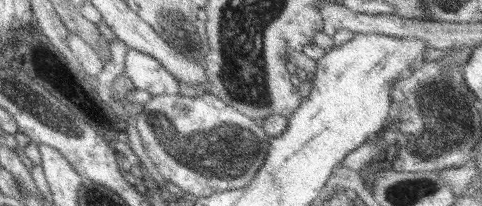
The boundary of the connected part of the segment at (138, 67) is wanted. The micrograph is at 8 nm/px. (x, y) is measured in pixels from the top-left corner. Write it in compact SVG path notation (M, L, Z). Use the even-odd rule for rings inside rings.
M129 48L125 57L124 75L131 79L134 89L152 96L179 94L179 81L167 72L153 57Z

